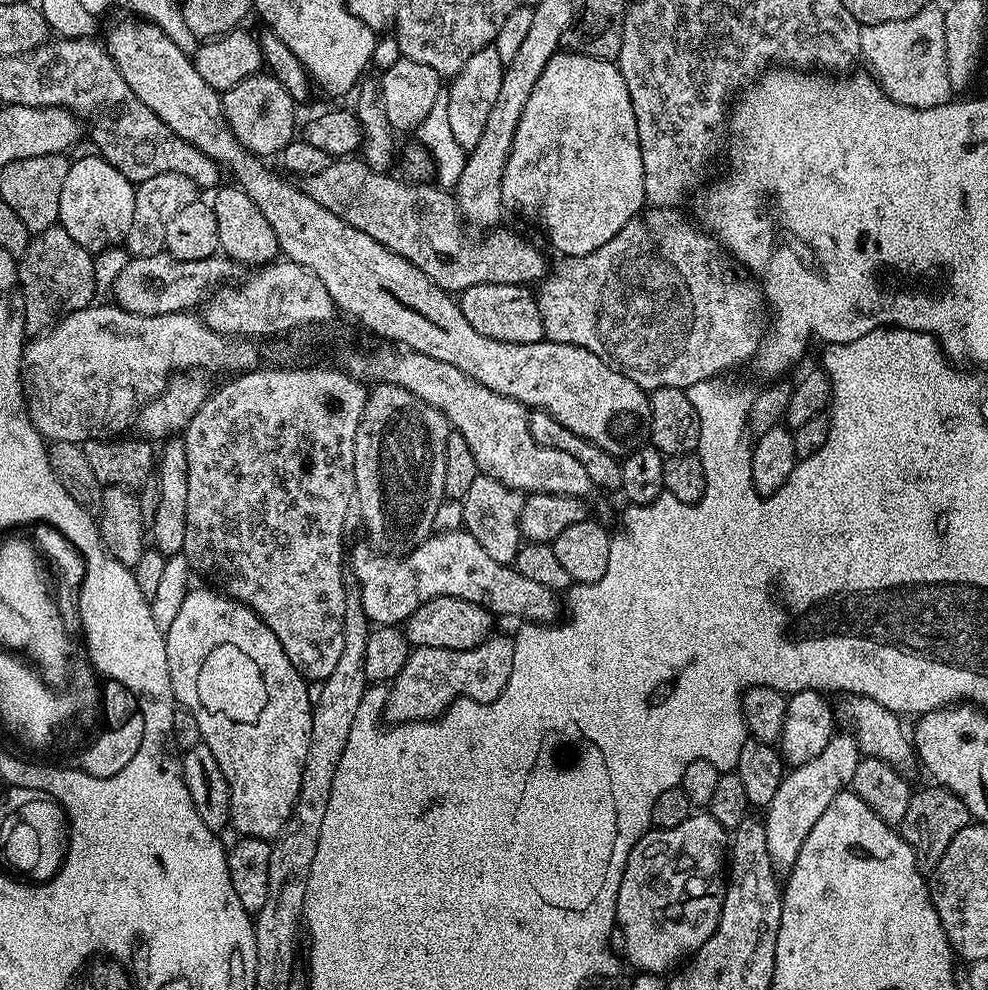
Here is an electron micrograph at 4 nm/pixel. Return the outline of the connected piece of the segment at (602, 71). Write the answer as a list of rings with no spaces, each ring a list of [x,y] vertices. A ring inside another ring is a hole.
[[[571,50],[556,52],[546,62],[546,68],[542,70],[542,78],[534,86],[530,98],[526,101],[526,110],[522,110],[522,118],[518,122],[518,130],[514,134],[514,146],[510,158],[506,162],[506,170],[502,170],[502,202],[510,213],[517,212],[524,220],[537,224],[544,231],[544,236],[560,251],[561,257],[585,256],[598,246],[606,246],[630,218],[637,216],[645,207],[644,198],[644,171],[642,170],[642,150],[638,142],[638,122],[634,118],[634,106],[630,98],[630,90],[622,78],[619,67],[613,61],[590,58],[586,54],[578,54]]]

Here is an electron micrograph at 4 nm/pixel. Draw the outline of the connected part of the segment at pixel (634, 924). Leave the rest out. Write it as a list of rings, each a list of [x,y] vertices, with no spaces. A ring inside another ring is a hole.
[[[693,814],[673,828],[645,832],[634,850],[630,850],[616,899],[616,923],[619,935],[620,932],[624,935],[624,952],[629,962],[640,972],[668,974],[681,962],[687,961],[704,945],[706,938],[714,934],[722,914],[725,887],[726,829],[714,822],[712,816]]]

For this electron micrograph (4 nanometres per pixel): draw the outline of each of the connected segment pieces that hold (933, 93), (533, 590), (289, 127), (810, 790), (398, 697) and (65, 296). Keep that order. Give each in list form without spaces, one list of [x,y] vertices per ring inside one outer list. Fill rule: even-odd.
[[[929,6],[923,8],[918,10],[918,14],[914,14],[914,18],[902,18],[898,22],[878,22],[877,24],[863,25],[860,29],[860,55],[865,61],[868,59],[868,64],[872,67],[870,69],[871,75],[880,83],[881,90],[894,102],[911,108],[933,108],[934,106],[942,106],[949,103],[950,96],[947,96],[947,94],[949,95],[953,89],[950,86],[950,78],[946,70],[946,22],[944,21],[943,7],[938,6],[938,8],[935,8],[935,6]]]
[[[467,530],[436,532],[399,558],[387,555],[375,556],[364,544],[350,552],[350,572],[356,575],[356,584],[360,587],[360,605],[376,626],[403,625],[408,616],[432,596],[462,598],[488,609],[497,617],[517,616],[517,621],[534,624],[549,625],[562,612],[562,600],[557,593],[530,578],[522,578],[512,564],[494,562],[494,558],[482,550],[482,542]]]
[[[257,74],[247,76],[242,82],[238,82],[238,86],[234,86],[230,91],[223,93],[224,113],[228,119],[228,126],[232,129],[232,133],[238,138],[238,142],[244,148],[261,158],[269,158],[275,154],[283,153],[284,147],[291,144],[298,132],[298,124],[296,128],[296,108],[297,101],[293,100],[291,94],[286,90],[286,86],[282,86],[282,82],[278,82],[270,74]]]
[[[833,734],[830,742],[826,742],[822,754],[810,758],[810,762],[795,765],[785,771],[781,778],[781,785],[774,793],[774,798],[762,816],[762,823],[766,830],[766,846],[770,849],[770,862],[777,873],[786,874],[794,866],[798,858],[798,850],[802,850],[802,842],[810,830],[814,830],[814,822],[822,818],[826,806],[834,802],[839,792],[845,791],[854,778],[854,770],[862,759],[862,753],[856,738],[851,734]]]
[[[493,634],[487,640],[482,641],[478,646],[474,646],[470,650],[442,650],[441,648],[412,648],[408,653],[408,661],[406,666],[402,666],[402,670],[396,676],[396,679],[391,681],[390,687],[386,692],[386,699],[384,701],[384,711],[382,713],[383,719],[388,719],[388,722],[407,722],[410,720],[430,720],[438,718],[451,704],[457,703],[458,698],[467,698],[469,701],[477,704],[491,704],[500,696],[504,694],[504,687],[510,678],[510,670],[514,662],[514,639],[511,635],[499,636]]]
[[[47,228],[45,232],[35,233],[31,237],[28,249],[18,260],[18,296],[24,309],[24,330],[29,337],[47,332],[62,317],[89,307],[93,303],[92,295],[96,292],[96,264],[93,253],[88,252],[63,228]]]

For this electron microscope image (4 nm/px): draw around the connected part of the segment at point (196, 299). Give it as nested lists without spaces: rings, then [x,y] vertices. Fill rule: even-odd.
[[[167,250],[153,256],[132,256],[129,264],[116,276],[112,292],[115,303],[127,312],[161,316],[186,312],[203,305],[213,292],[227,285],[238,271],[237,265],[223,254],[215,254],[201,261],[180,261]]]

